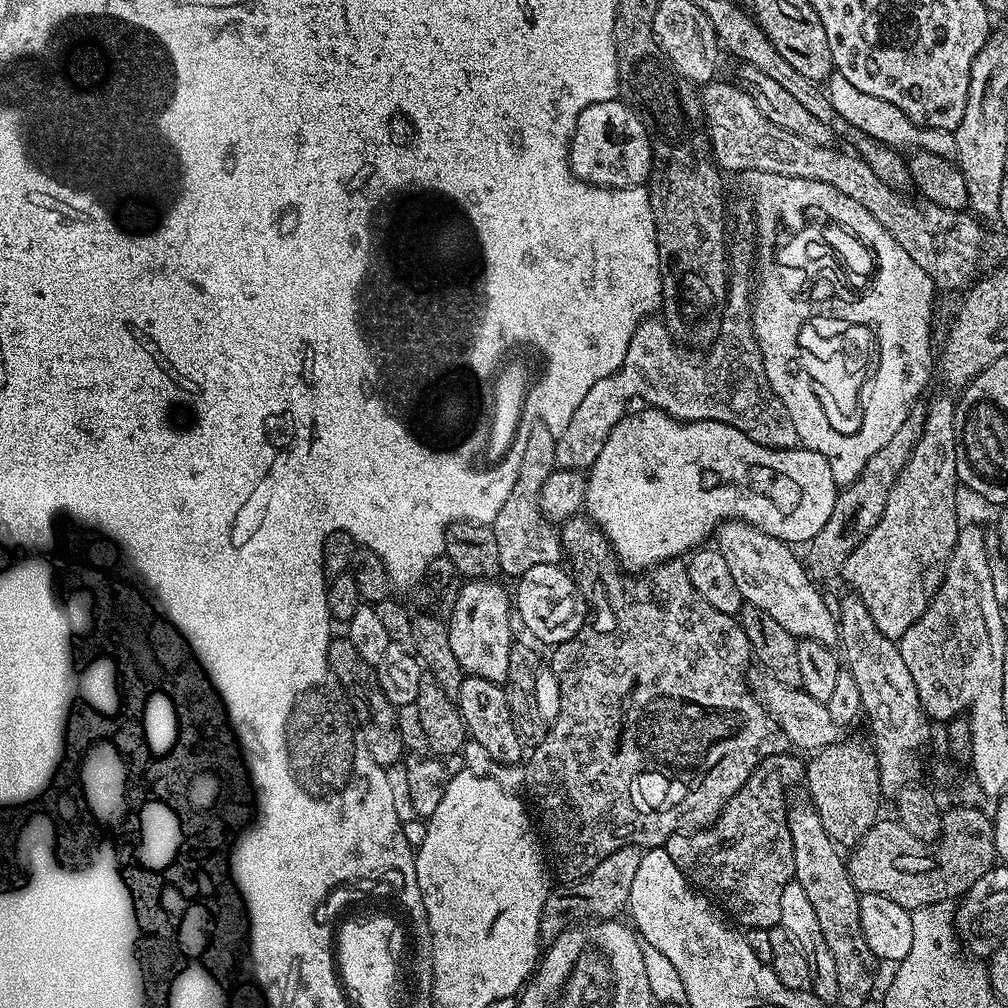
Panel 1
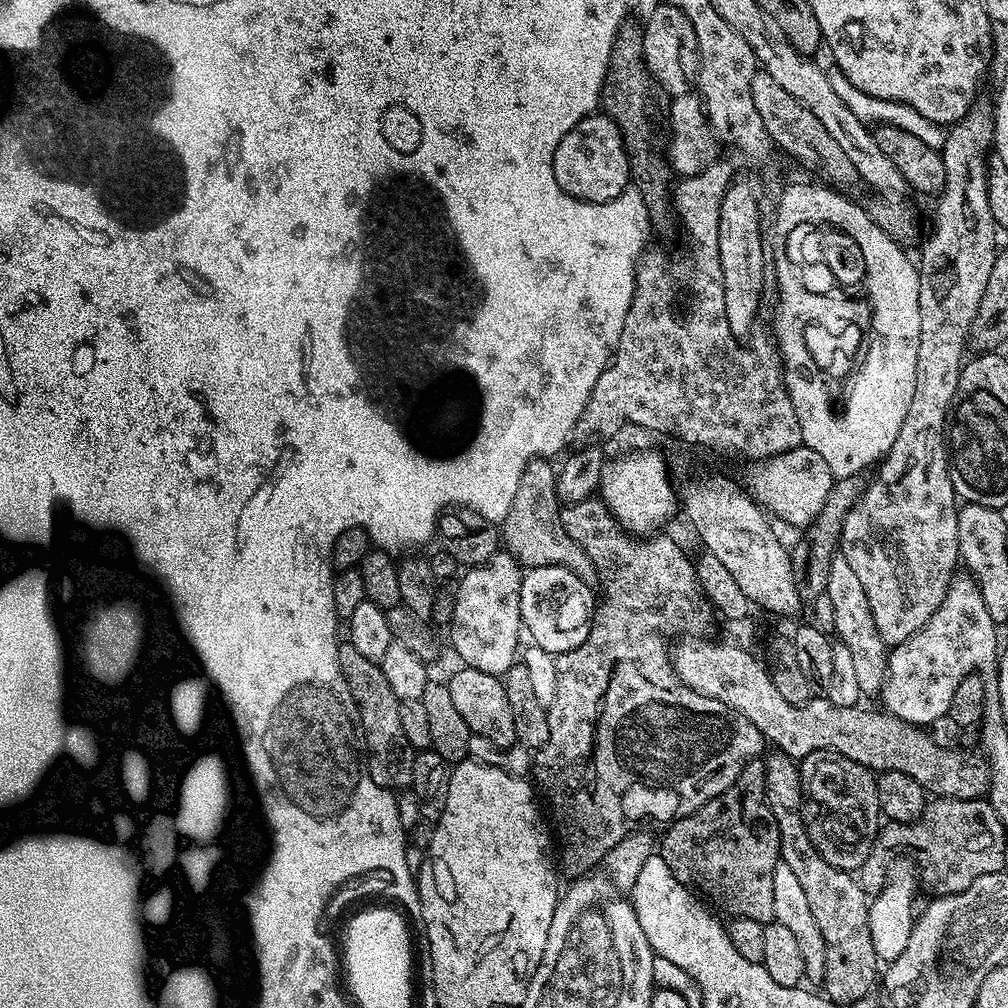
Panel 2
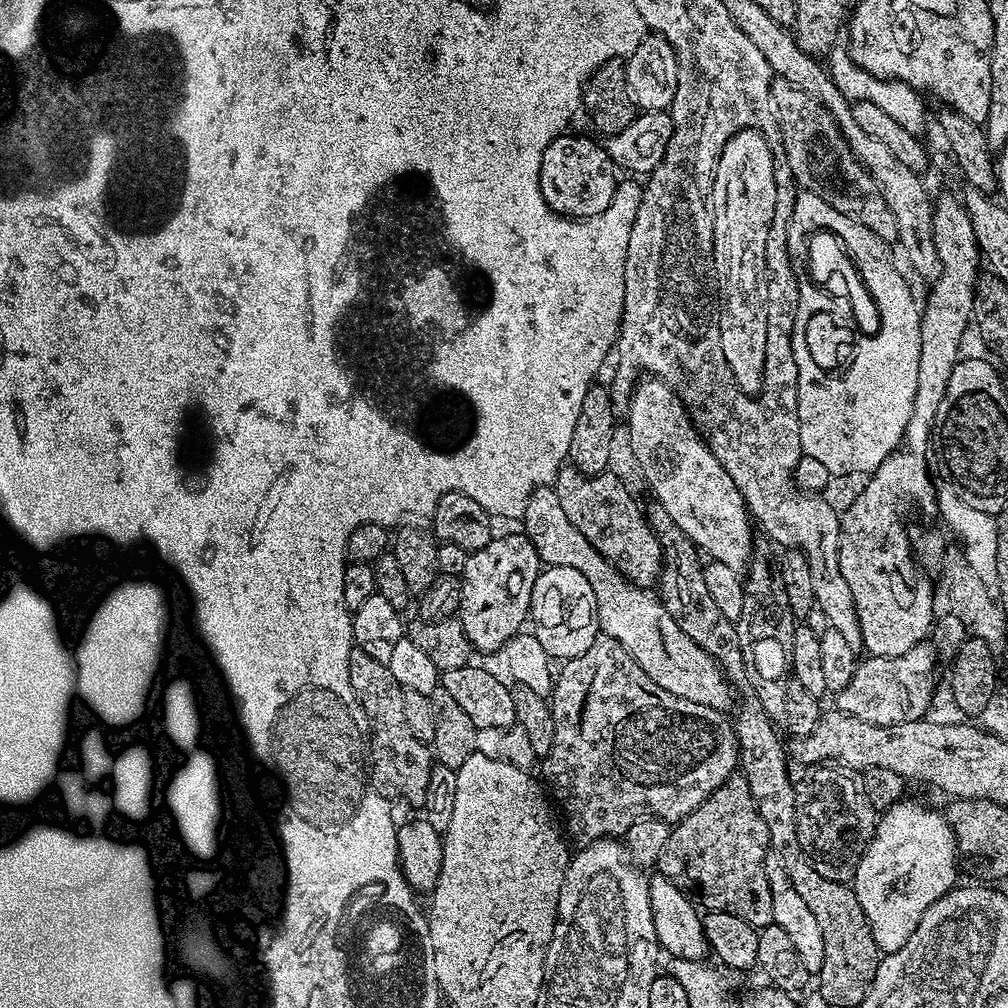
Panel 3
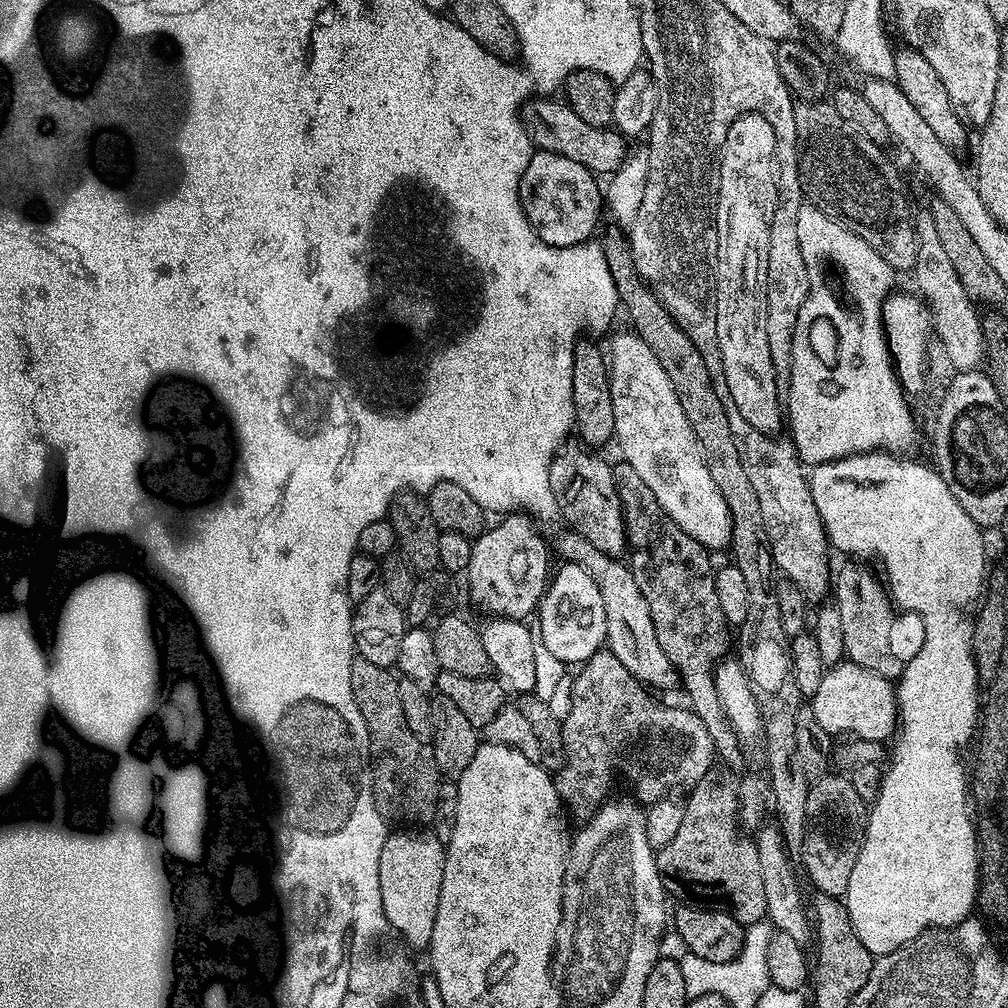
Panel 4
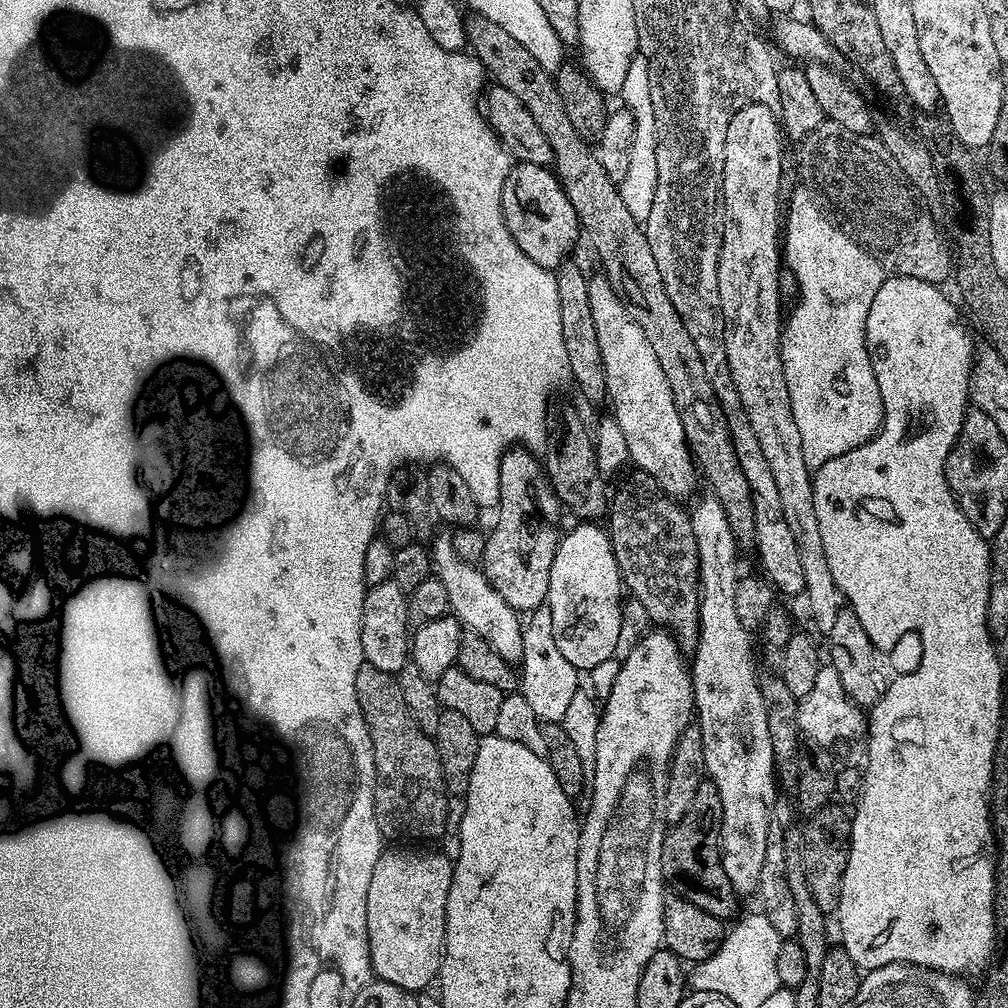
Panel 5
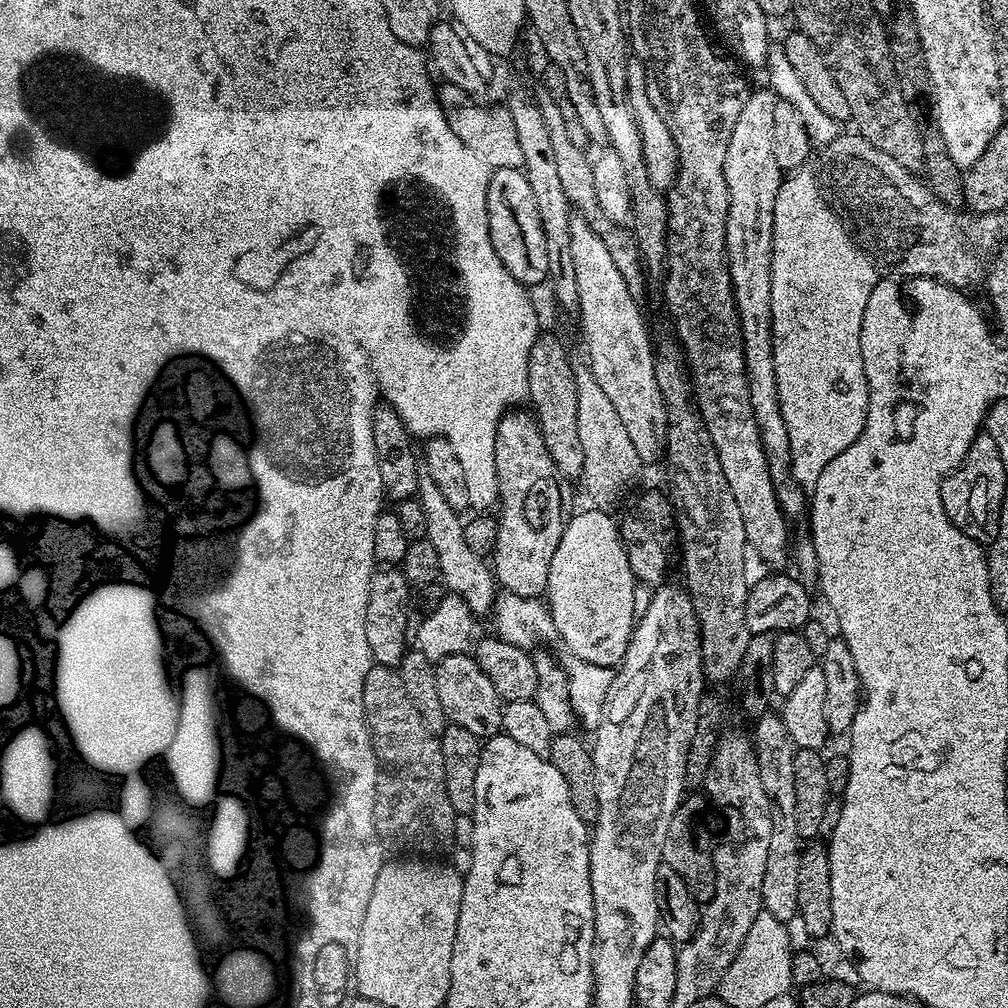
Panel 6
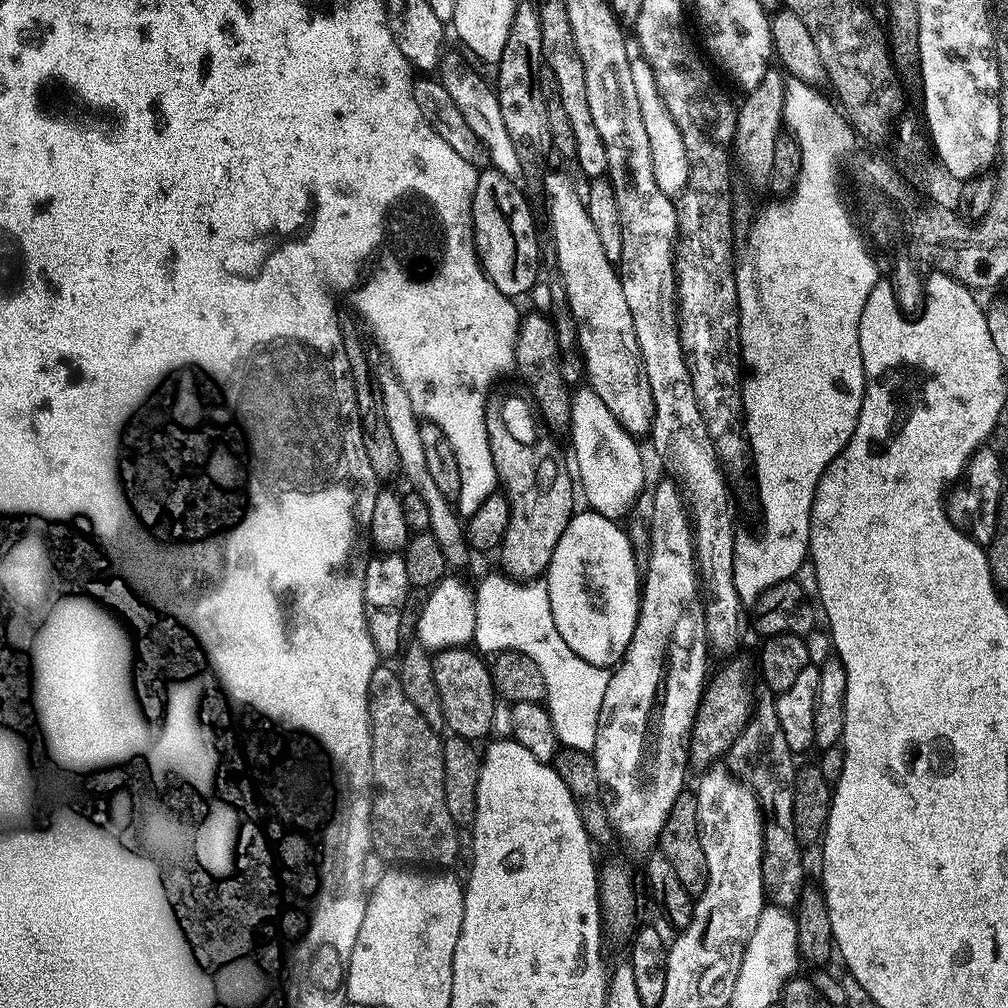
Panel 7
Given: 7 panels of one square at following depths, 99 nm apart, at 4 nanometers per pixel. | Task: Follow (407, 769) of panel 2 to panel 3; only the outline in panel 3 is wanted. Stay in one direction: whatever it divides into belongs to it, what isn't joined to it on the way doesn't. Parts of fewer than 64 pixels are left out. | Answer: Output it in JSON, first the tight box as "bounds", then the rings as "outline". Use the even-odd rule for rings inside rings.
{"bounds":[348,647,434,805],"outline":[[[353,647],[348,669],[356,703],[364,711],[370,729],[370,787],[373,793],[388,802],[405,800],[408,804],[423,805],[434,759],[429,745],[416,740],[414,734],[410,734],[410,726],[404,724],[404,689],[394,674],[390,674],[388,665],[378,662],[378,658],[370,658],[361,648]]]}

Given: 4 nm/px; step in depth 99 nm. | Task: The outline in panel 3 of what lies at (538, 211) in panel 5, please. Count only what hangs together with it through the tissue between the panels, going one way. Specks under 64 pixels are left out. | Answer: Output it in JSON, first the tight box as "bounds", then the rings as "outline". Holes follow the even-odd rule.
{"bounds":[540,134,618,218],"outline":[[[561,134],[542,154],[540,189],[542,198],[557,216],[583,218],[602,214],[616,197],[618,169],[608,156],[607,147],[595,144],[584,136]]]}

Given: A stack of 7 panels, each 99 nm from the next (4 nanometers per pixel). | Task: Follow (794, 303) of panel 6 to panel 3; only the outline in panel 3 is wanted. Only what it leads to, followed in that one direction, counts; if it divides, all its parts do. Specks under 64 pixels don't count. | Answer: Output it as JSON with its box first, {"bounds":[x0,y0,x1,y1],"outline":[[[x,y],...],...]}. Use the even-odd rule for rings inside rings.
{"bounds":[788,191,922,477],"outline":[[[801,191],[796,198],[794,206],[794,214],[792,221],[788,227],[788,248],[802,248],[798,242],[802,240],[802,230],[810,230],[816,226],[824,226],[824,228],[834,228],[846,242],[848,242],[848,266],[852,267],[854,278],[851,283],[857,280],[868,280],[868,288],[872,288],[872,292],[876,292],[876,300],[880,300],[880,316],[884,316],[884,332],[880,332],[880,336],[876,336],[876,340],[867,340],[864,342],[864,348],[860,348],[860,352],[856,352],[856,364],[852,364],[852,372],[848,372],[847,378],[830,379],[828,374],[816,368],[810,363],[808,358],[802,358],[798,361],[798,382],[796,383],[796,393],[798,394],[798,418],[800,419],[800,451],[805,456],[814,458],[818,462],[822,462],[822,466],[826,466],[826,470],[833,477],[836,476],[852,476],[855,472],[864,472],[863,474],[871,474],[876,471],[876,467],[883,462],[884,459],[892,452],[900,447],[900,441],[904,438],[906,430],[906,422],[910,422],[910,414],[914,410],[914,396],[918,390],[918,358],[922,350],[922,338],[920,337],[920,317],[921,309],[918,307],[918,300],[912,297],[912,292],[908,289],[908,284],[904,281],[902,273],[896,269],[896,264],[892,261],[892,252],[889,245],[882,238],[878,238],[870,230],[866,230],[866,226],[862,226],[858,222],[854,222],[850,218],[846,218],[846,214],[838,214],[838,210],[834,210],[834,206],[830,206],[830,202],[826,202],[822,198],[818,198],[818,194],[810,194],[806,191]]]}

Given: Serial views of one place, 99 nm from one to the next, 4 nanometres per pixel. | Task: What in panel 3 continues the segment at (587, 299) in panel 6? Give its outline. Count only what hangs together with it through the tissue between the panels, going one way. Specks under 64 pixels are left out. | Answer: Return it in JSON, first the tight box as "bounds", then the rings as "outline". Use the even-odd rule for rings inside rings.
{"bounds":[626,378,754,570],"outline":[[[655,378],[641,379],[636,387],[632,389],[632,398],[628,401],[626,419],[628,419],[628,436],[632,439],[632,456],[636,459],[636,464],[640,467],[640,472],[644,475],[644,480],[648,483],[649,490],[656,495],[657,502],[664,507],[661,508],[663,515],[670,517],[678,526],[678,530],[682,530],[686,533],[701,553],[709,552],[707,555],[711,557],[711,559],[717,560],[718,562],[726,562],[726,566],[730,566],[731,568],[737,570],[747,569],[748,561],[752,559],[752,553],[754,551],[754,535],[752,536],[754,521],[747,506],[744,505],[744,499],[738,490],[738,486],[734,486],[734,478],[730,478],[730,474],[726,474],[723,466],[718,462],[718,458],[714,458],[714,454],[708,449],[703,435],[694,427],[692,417],[688,414],[688,409],[685,408],[684,403],[677,398],[675,390],[662,380],[657,380]]]}

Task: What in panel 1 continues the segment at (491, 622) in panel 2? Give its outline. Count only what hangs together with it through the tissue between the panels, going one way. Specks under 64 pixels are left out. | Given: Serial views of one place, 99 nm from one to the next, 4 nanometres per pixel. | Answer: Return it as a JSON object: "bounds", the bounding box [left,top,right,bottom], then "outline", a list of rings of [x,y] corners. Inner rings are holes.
{"bounds":[446,579,514,685],"outline":[[[495,579],[461,583],[460,593],[452,604],[452,613],[447,613],[446,623],[454,658],[458,658],[465,673],[503,685],[510,670],[510,650],[514,643],[514,604],[509,589],[507,592],[502,585],[496,583]]]}

